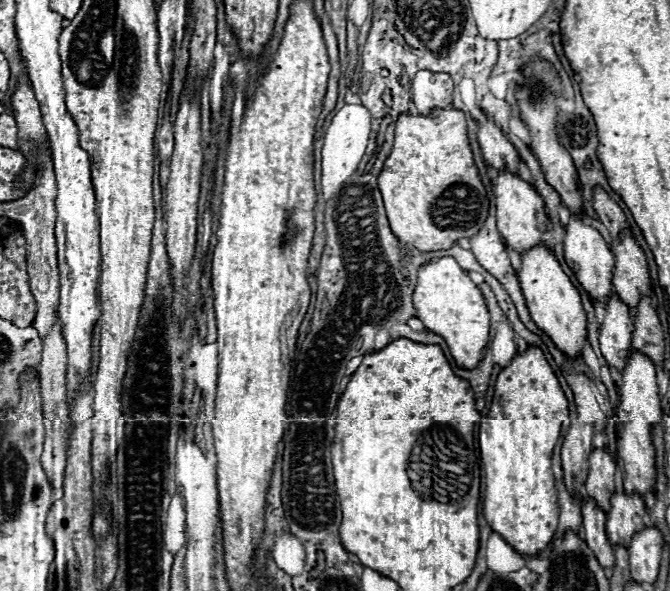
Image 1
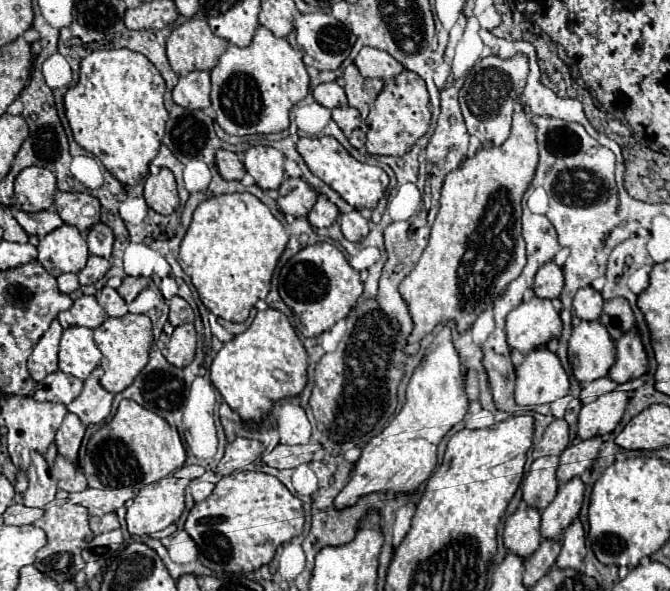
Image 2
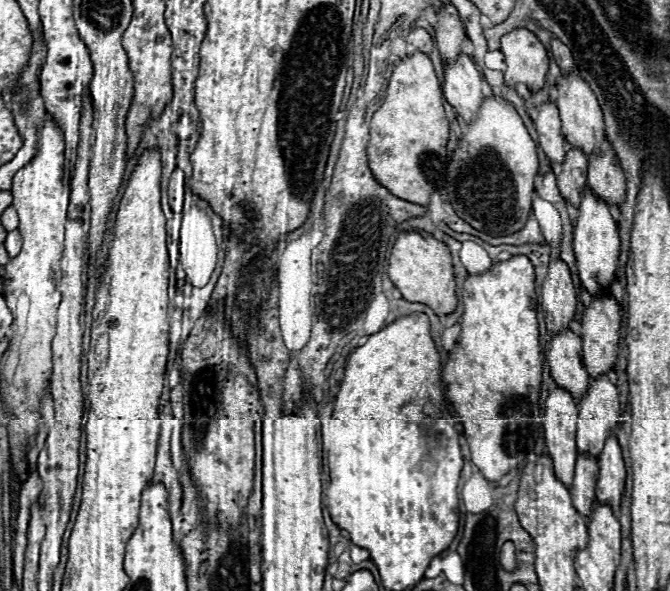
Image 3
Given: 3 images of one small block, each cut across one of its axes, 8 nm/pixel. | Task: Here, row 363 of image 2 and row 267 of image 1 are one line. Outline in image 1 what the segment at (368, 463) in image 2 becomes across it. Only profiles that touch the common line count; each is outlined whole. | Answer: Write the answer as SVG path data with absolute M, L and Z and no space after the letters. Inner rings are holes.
M452 256L432 258L418 270L418 284L414 290L416 316L424 322L426 330L442 336L450 348L452 358L460 368L476 368L482 352L490 340L490 314L480 288L458 266Z

